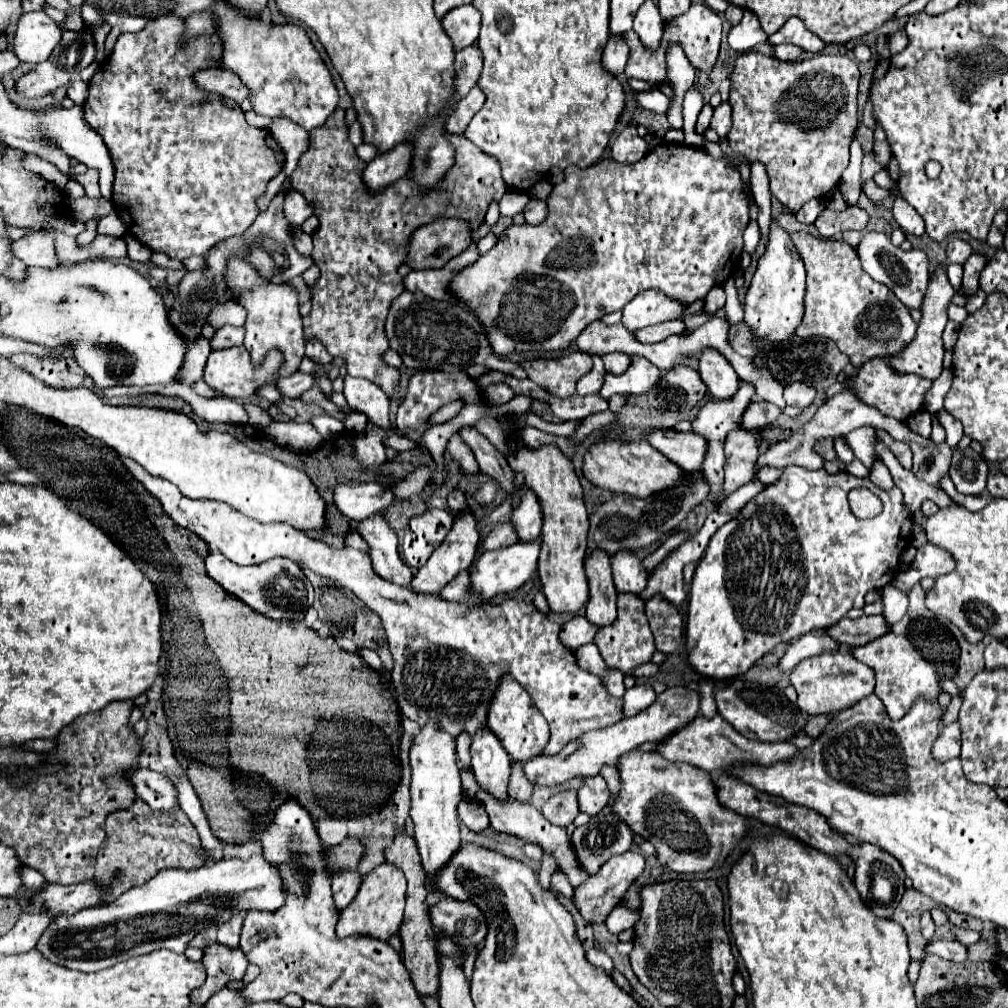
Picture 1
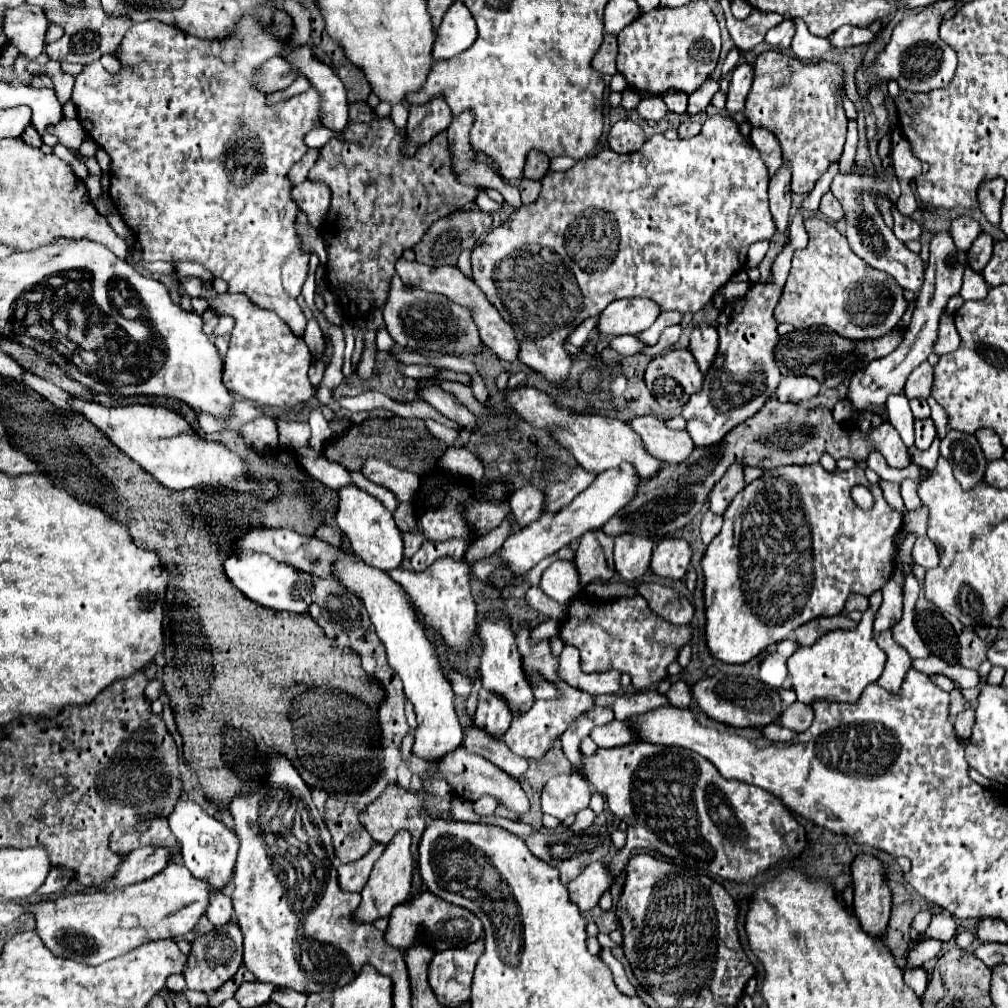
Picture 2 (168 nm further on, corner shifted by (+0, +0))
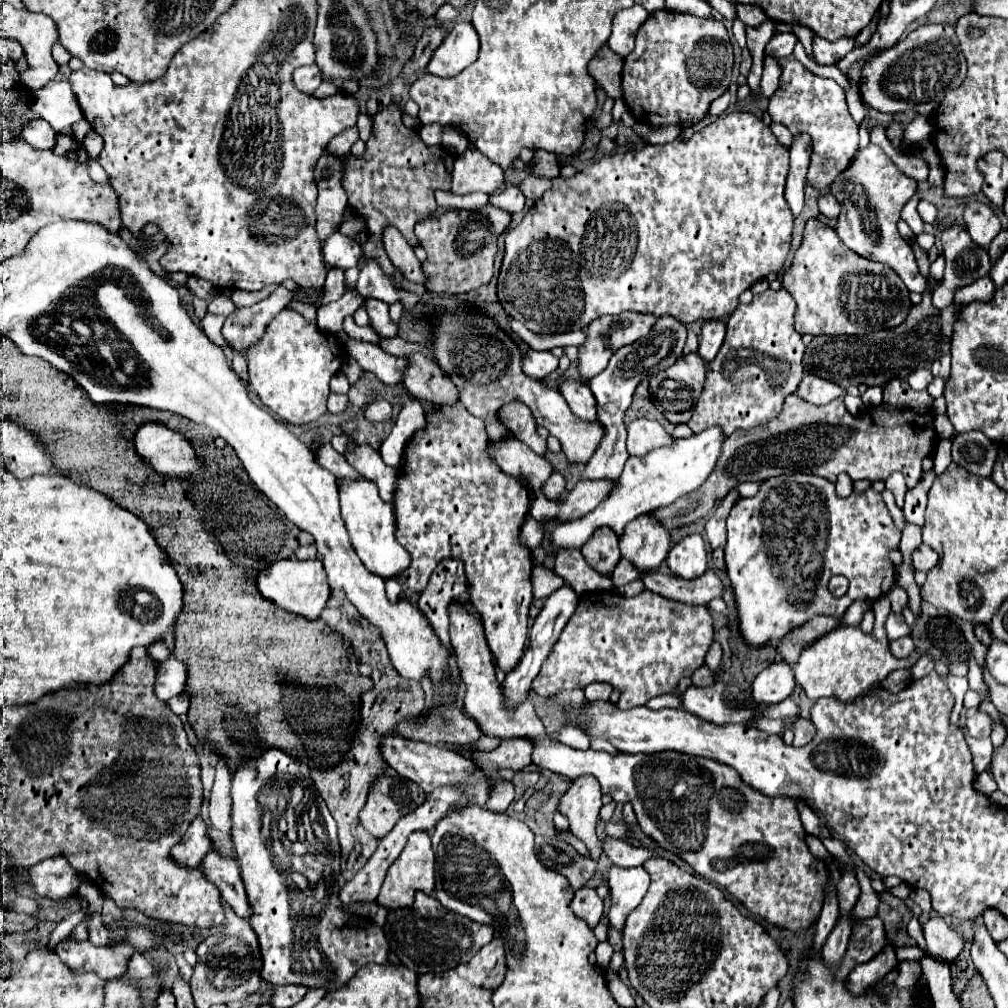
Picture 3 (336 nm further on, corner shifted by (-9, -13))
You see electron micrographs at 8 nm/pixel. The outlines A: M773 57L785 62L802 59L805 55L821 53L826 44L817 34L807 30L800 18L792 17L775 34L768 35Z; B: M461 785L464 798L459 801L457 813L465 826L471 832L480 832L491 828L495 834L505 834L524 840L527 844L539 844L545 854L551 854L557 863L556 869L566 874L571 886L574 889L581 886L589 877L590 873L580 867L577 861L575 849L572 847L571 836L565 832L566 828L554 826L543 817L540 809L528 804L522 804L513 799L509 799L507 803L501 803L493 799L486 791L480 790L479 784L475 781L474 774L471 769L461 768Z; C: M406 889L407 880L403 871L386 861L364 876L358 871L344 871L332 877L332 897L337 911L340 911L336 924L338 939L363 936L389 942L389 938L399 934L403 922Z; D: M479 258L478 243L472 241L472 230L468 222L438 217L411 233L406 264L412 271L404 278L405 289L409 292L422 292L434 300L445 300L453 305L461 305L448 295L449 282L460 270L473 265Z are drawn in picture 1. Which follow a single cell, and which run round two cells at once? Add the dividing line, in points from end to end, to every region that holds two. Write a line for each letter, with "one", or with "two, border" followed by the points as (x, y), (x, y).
A: two, border (772, 45), (793, 43), (806, 54)
B: two, border (464, 797), (475, 798), (484, 805), (490, 827)
C: two, border (362, 876), (356, 894), (340, 911)
D: two, border (472, 241), (461, 253), (451, 257), (441, 267), (412, 270)

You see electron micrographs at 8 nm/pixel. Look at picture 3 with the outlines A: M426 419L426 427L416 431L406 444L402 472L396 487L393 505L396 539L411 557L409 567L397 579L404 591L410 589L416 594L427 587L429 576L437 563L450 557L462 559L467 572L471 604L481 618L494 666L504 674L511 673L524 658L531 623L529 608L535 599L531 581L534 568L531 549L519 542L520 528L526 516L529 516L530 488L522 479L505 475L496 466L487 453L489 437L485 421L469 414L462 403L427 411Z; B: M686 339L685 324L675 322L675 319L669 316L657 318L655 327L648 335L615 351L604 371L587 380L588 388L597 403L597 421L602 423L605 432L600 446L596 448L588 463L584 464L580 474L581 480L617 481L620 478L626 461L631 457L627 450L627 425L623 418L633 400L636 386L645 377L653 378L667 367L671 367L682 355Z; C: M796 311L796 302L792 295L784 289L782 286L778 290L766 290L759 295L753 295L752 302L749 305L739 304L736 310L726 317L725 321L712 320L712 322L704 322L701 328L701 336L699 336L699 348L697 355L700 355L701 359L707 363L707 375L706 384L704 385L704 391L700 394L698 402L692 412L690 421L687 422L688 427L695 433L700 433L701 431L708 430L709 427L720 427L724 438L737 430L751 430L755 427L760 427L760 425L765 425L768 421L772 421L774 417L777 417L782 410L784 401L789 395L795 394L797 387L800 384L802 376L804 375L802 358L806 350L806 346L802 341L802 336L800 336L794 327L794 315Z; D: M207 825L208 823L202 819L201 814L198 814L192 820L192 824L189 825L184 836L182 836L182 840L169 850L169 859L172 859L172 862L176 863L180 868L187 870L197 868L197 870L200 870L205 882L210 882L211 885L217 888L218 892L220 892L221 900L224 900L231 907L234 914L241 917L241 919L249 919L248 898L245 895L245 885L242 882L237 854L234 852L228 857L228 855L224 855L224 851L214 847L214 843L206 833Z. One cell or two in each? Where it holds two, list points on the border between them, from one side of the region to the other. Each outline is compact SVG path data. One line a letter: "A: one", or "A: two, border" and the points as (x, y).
A: one
B: one
C: two, border (725, 320), (726, 330), (723, 342), (715, 357), (707, 363)
D: two, border (213, 843), (200, 857), (196, 865), (197, 867)

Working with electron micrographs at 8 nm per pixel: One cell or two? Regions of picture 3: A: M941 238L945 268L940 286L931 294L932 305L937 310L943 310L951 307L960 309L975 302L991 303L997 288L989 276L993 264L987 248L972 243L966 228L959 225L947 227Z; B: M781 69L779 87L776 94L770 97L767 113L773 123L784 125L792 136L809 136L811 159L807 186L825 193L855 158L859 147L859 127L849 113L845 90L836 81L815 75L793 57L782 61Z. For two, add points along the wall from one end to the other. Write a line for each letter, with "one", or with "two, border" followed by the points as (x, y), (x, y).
A: two, border (988, 276), (976, 278), (960, 287), (954, 293), (954, 306)
B: one

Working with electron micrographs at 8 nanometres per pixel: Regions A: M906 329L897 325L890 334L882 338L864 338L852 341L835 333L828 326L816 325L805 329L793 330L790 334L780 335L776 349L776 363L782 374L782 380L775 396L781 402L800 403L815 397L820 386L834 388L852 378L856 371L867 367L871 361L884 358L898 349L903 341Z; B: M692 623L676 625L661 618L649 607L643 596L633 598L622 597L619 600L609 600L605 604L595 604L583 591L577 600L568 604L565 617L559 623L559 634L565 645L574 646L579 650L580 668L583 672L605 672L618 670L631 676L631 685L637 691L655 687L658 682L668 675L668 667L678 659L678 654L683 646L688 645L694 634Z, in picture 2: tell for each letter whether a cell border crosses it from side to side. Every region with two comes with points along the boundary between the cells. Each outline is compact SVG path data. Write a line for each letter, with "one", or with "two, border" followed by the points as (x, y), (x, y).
A: two, border (782, 377), (784, 375), (803, 374), (814, 377), (821, 385)
B: one

